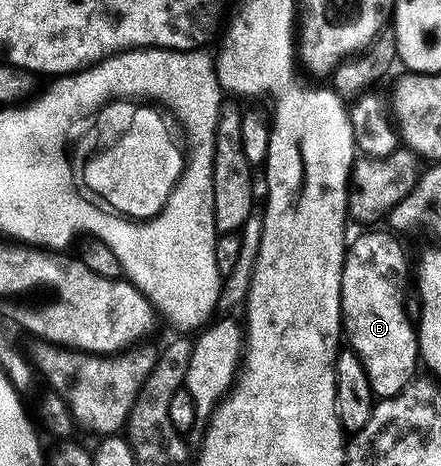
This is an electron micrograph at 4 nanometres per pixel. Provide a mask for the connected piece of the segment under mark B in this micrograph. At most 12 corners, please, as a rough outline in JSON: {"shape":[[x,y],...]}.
{"shape":[[362,233],[342,268],[342,327],[378,399],[420,365],[406,253]]}

